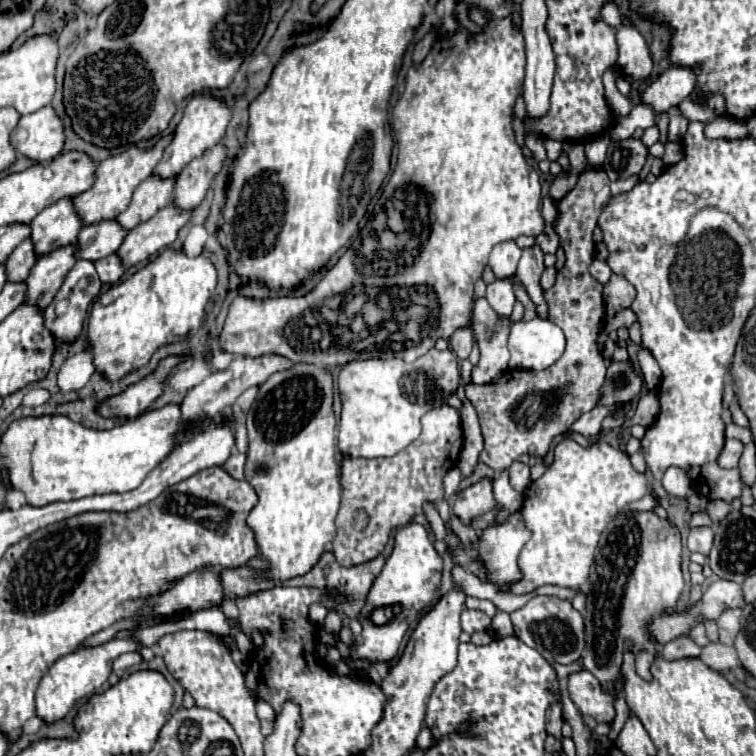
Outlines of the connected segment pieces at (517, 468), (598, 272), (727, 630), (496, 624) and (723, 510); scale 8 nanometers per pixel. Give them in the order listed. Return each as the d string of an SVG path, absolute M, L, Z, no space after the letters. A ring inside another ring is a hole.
M514 462L510 466L510 484L514 490L522 492L530 484L530 466L522 462Z
M594 260L592 266L590 266L590 274L592 274L600 284L606 284L606 282L610 280L610 276L612 276L612 270L608 268L606 262L602 262L602 260Z
M732 608L732 610L722 612L722 616L716 620L722 644L726 644L726 646L734 644L734 638L736 638L736 634L740 630L740 616L742 616L742 610L740 608Z
M498 612L498 614L492 618L492 630L494 630L494 634L496 634L498 638L504 638L504 636L516 636L510 616L504 614L504 612Z
M722 500L708 502L708 516L712 518L714 524L718 524L720 520L724 520L728 512L730 512L730 504L728 502L722 502Z

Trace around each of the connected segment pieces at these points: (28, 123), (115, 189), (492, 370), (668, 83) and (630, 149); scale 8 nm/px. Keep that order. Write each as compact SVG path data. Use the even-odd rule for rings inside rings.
M44 106L18 120L10 144L18 154L34 162L48 162L56 158L64 146L62 122L50 106Z
M164 136L150 150L140 150L138 146L128 146L122 154L110 156L108 160L100 162L96 166L96 174L94 174L92 188L86 190L86 192L82 192L82 194L78 194L74 198L74 210L80 216L82 226L90 226L90 224L100 224L104 220L112 220L120 212L124 212L128 208L130 200L132 200L134 188L152 174L152 170L156 168L158 160L162 158L164 148L170 144L170 140L172 140L172 136Z
M486 298L476 300L472 316L474 342L480 350L480 362L472 370L474 384L492 384L508 370L508 334L512 322L498 316Z
M668 68L642 92L641 102L654 108L656 120L662 112L680 104L694 90L694 72L688 68ZM648 96L648 98L646 98Z
M640 138L612 142L608 146L608 156L604 162L606 174L610 176L610 180L630 178L632 174L638 174L642 170L646 156L648 156L648 148L642 144Z

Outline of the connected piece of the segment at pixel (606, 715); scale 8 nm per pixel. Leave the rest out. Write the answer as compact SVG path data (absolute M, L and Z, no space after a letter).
M588 670L570 674L568 692L570 692L572 702L578 706L578 710L582 714L592 716L596 722L612 722L614 720L612 696L602 692L602 686Z

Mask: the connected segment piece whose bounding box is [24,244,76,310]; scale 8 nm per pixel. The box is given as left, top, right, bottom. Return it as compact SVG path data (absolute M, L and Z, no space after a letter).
M74 244L62 246L54 252L50 252L48 256L38 258L34 268L30 270L30 276L24 282L26 284L26 300L24 302L44 310L52 302L56 292L60 290L68 270L74 264L76 264Z

